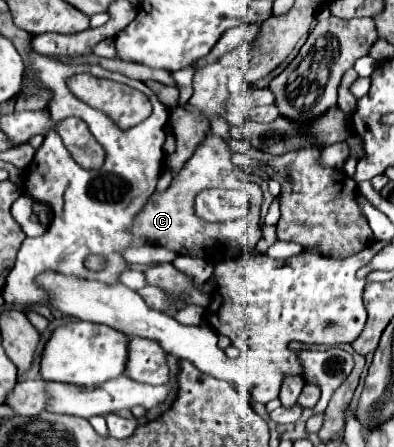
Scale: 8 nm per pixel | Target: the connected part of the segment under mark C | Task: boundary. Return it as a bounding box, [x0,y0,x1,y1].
[132,134,262,264]

